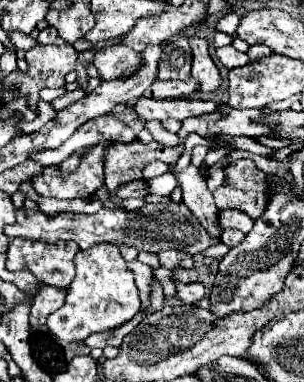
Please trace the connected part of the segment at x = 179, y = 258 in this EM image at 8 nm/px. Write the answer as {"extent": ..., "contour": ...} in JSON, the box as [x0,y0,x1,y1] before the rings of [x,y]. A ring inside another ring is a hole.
{"extent":[159,250,193,270],"contour":[[[165,250],[159,252],[159,262],[163,268],[177,270],[177,268],[193,268],[193,258],[181,250]]]}

